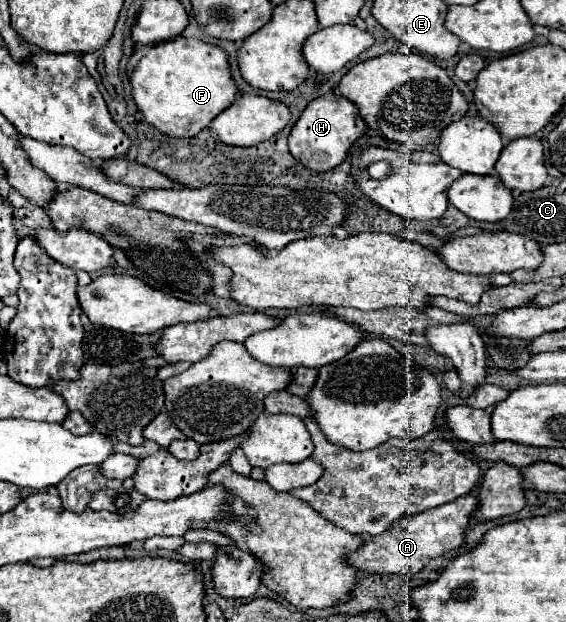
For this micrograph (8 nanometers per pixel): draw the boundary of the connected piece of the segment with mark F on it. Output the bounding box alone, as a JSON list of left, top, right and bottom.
[129,37,237,137]

